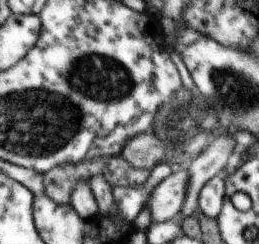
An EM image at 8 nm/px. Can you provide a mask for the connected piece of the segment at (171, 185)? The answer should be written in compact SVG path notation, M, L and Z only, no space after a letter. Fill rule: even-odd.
M181 167L176 173L171 173L154 187L146 204L150 211L151 221L163 222L170 220L181 211L187 188L187 171Z

